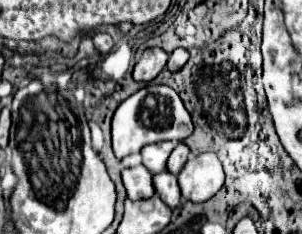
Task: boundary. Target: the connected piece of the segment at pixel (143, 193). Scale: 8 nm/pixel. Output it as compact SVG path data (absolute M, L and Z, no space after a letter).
M140 164L136 168L122 170L122 180L128 192L130 200L144 200L154 196L154 186L152 186L152 174Z

